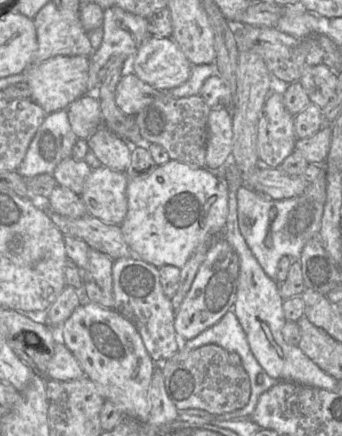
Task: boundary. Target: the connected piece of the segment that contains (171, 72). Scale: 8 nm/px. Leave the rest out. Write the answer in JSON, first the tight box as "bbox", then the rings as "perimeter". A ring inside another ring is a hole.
{"bbox":[126,35,192,91],"perimeter":[[[150,35],[126,66],[153,88],[170,91],[189,79],[192,63],[172,38]]]}

